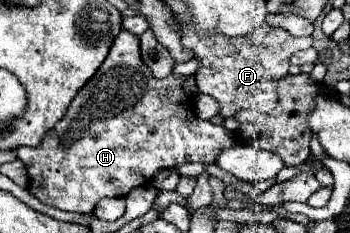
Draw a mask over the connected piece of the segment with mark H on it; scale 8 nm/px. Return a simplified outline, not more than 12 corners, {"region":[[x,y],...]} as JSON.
{"region":[[122,29],[42,145],[28,191],[92,213],[238,145]]}

